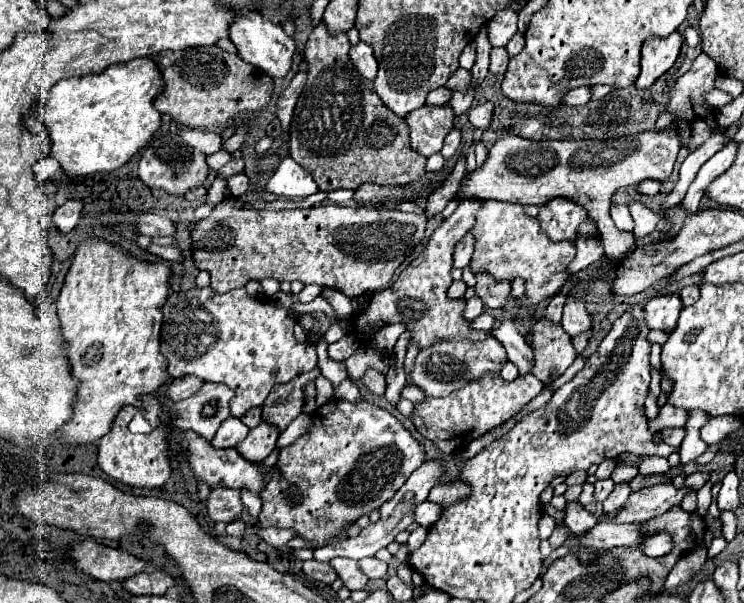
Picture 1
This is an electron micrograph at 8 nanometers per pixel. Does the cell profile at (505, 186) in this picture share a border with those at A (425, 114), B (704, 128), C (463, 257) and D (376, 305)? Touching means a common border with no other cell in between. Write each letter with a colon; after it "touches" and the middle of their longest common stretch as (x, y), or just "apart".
A: apart
B: touches (676, 135)
C: apart
D: touches (474, 196)

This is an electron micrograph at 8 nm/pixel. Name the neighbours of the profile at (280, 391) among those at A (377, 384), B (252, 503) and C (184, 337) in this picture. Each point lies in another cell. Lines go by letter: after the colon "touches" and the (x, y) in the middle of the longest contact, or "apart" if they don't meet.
A: apart
B: apart
C: touches (287, 383)

